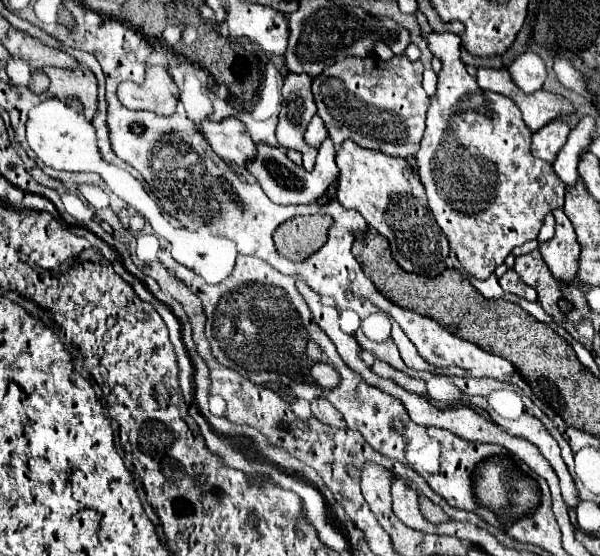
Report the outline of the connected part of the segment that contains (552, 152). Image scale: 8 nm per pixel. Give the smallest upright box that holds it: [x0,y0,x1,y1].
[533,120,571,164]

